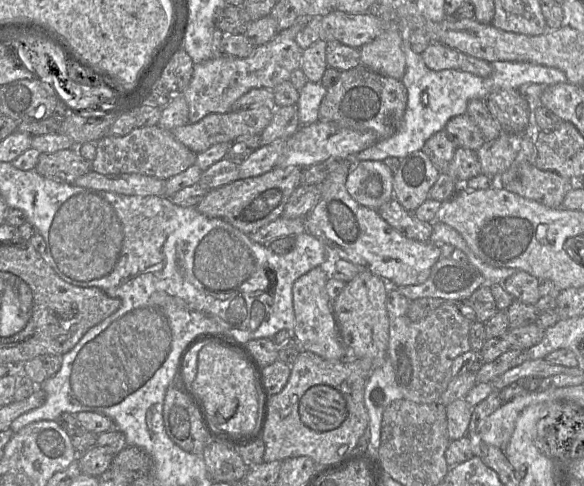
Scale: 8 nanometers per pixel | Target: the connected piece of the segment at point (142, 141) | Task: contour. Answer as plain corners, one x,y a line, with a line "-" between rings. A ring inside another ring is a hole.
160,125
136,127
125,136
104,136
98,140
91,169
100,174
141,174
166,180
194,165
196,157
197,154

